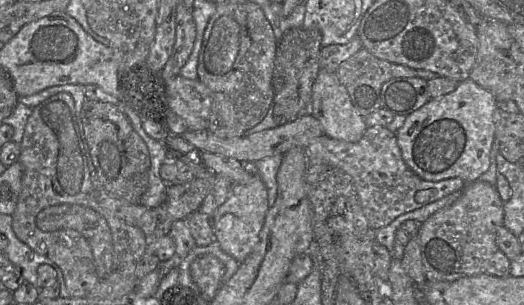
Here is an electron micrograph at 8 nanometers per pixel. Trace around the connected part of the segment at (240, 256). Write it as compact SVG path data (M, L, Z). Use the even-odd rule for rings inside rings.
M257 172L249 184L232 183L228 198L210 217L216 241L221 249L241 263L259 242L260 231L269 208L267 190Z

